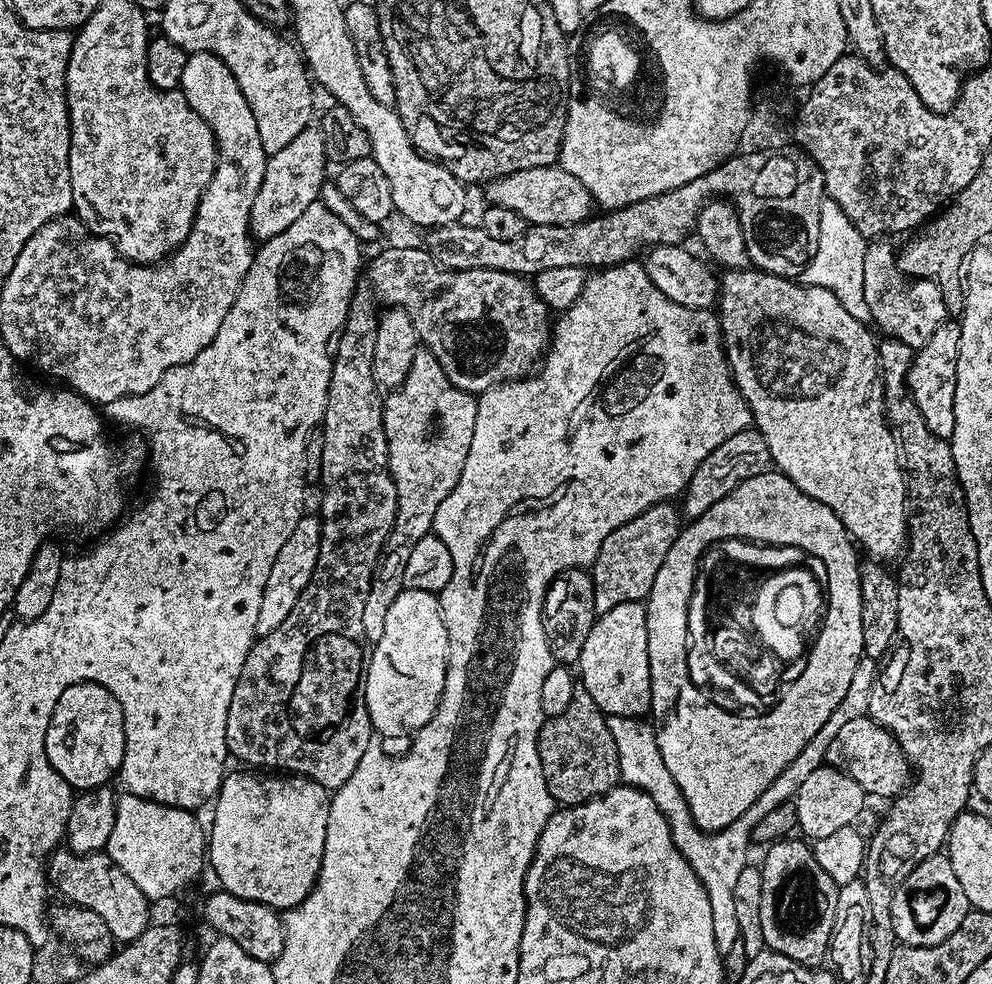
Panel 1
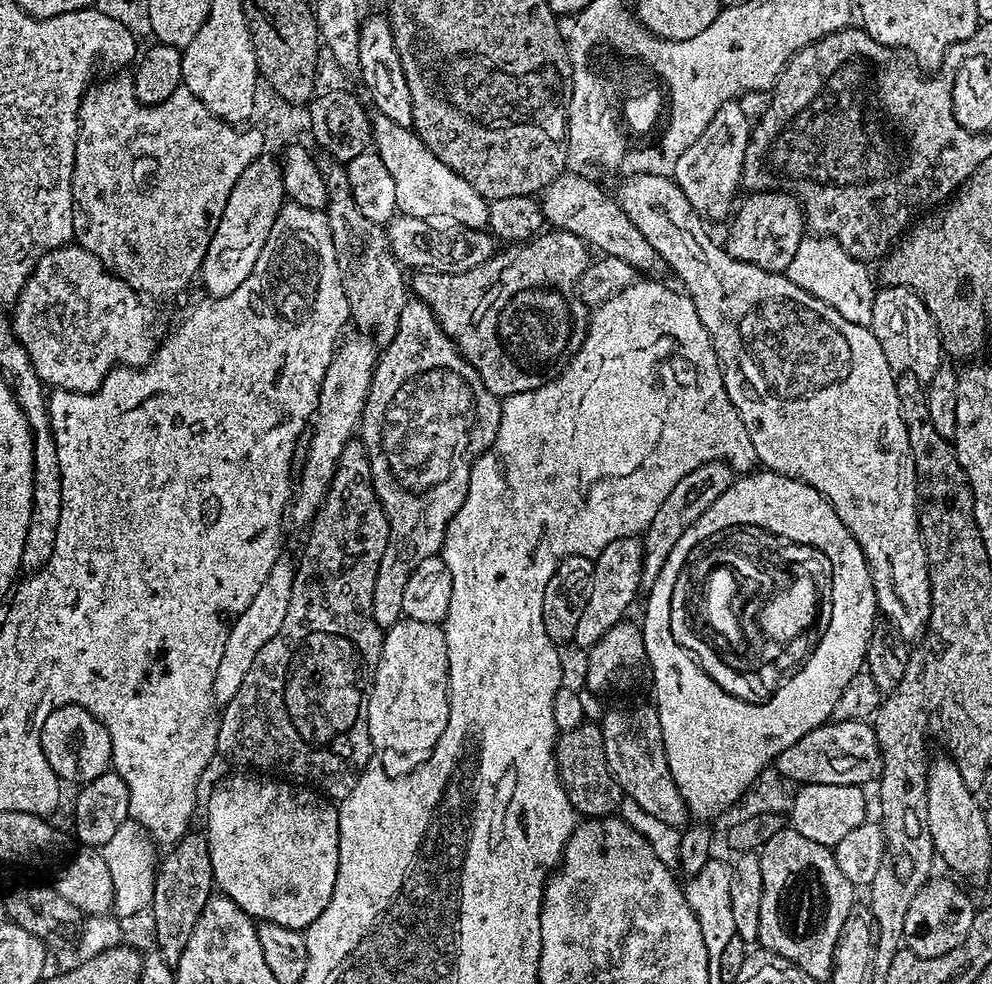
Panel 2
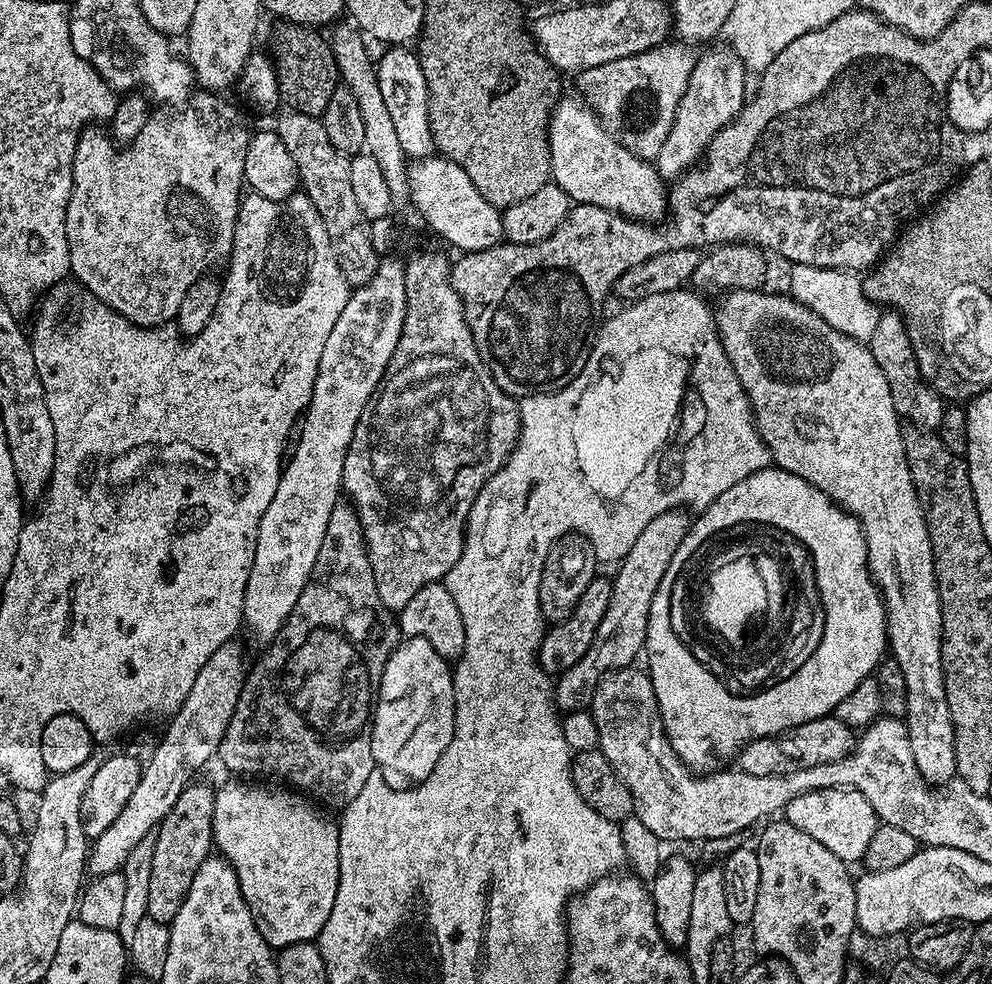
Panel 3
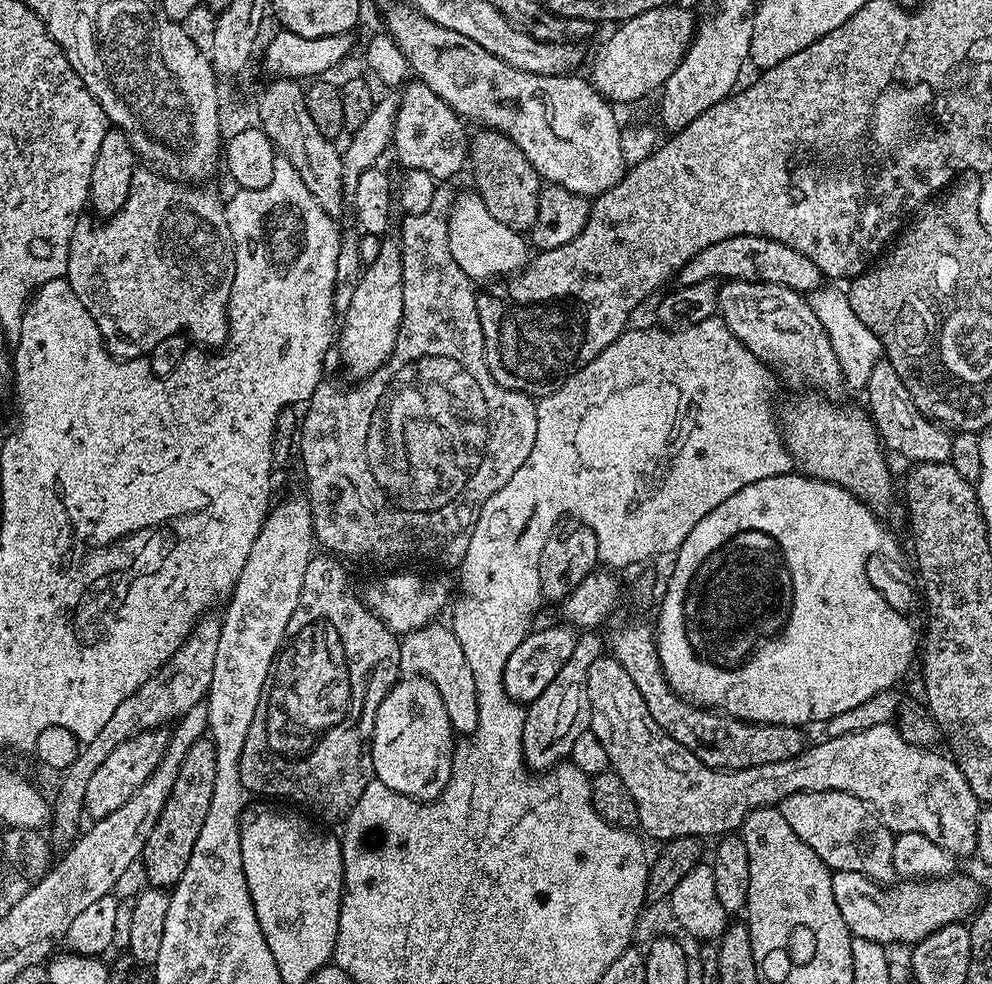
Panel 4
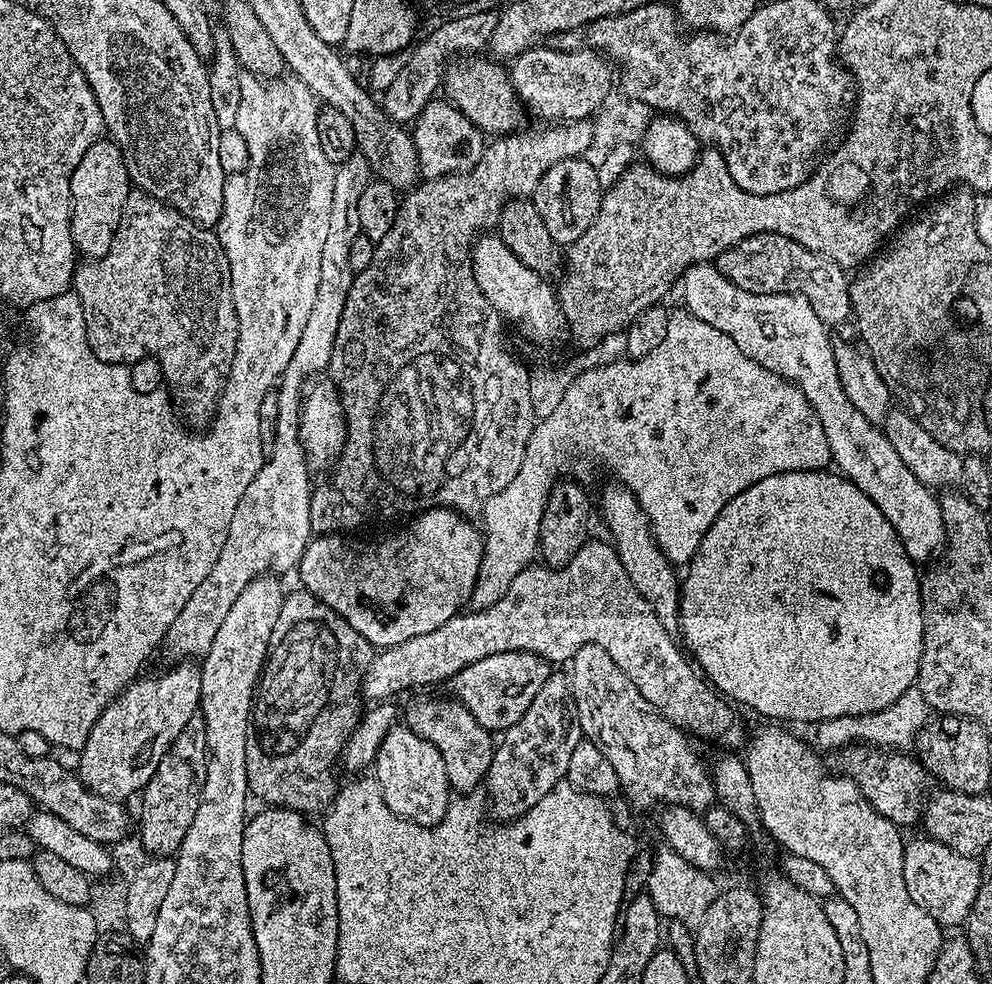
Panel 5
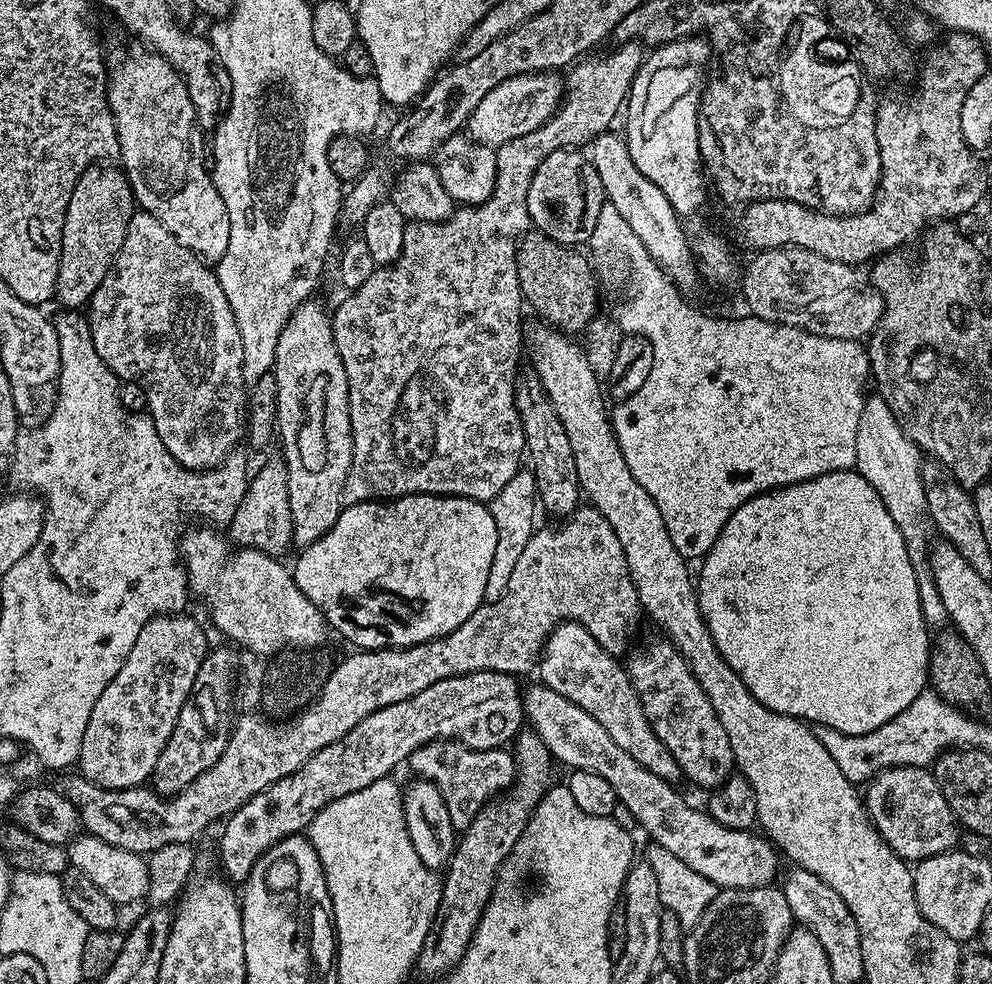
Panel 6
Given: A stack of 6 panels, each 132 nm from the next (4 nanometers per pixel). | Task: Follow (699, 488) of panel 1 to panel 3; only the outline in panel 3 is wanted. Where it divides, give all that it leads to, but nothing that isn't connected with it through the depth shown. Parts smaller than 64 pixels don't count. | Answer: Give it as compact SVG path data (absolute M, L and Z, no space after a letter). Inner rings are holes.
M673 510L666 514L658 514L638 539L634 546L619 561L620 568L612 580L610 606L606 606L606 614L594 634L594 642L586 650L583 658L574 666L565 669L558 677L554 686L554 699L557 707L564 712L583 711L593 700L593 694L601 680L611 671L620 671L631 667L636 655L644 652L646 642L646 626L650 618L650 606L657 603L656 591L660 583L669 575L672 559L678 546L690 535L690 516L687 511Z

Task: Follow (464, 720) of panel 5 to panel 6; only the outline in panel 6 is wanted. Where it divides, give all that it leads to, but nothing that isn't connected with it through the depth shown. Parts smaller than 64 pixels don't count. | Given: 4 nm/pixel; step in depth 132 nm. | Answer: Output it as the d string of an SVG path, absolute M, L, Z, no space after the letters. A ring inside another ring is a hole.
M435 739L416 748L406 761L421 780L428 780L441 791L449 812L472 812L475 816L485 804L512 787L516 779L516 761L513 753L503 747L476 750L458 740Z

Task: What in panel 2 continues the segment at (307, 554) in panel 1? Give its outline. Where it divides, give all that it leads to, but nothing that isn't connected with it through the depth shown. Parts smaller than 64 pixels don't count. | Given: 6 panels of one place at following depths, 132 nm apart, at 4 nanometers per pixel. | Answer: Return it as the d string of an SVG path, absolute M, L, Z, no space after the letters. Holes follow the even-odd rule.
M287 554L277 556L266 582L262 582L262 586L258 586L258 594L254 594L250 606L246 606L246 610L242 610L240 617L232 623L232 629L226 638L226 650L222 650L222 662L218 662L218 674L214 676L212 695L217 705L228 704L230 698L234 698L234 694L238 694L242 682L246 682L246 674L250 674L250 666L254 666L254 658L258 658L258 650L262 650L262 646L266 646L266 642L270 642L270 638L274 638L274 634L278 634L278 630L282 630L282 622L286 622L286 610L290 610L290 598L296 581L296 570L297 565Z

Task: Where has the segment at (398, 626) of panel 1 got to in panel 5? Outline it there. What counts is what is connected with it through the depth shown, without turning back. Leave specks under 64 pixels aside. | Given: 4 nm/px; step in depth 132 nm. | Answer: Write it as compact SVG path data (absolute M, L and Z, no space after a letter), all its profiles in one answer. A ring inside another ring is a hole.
M395 725L383 739L382 746L376 756L374 778L379 782L383 800L390 807L390 810L412 824L426 826L427 828L440 824L452 803L452 797L450 797L452 787L442 754L433 743L426 742L407 726Z

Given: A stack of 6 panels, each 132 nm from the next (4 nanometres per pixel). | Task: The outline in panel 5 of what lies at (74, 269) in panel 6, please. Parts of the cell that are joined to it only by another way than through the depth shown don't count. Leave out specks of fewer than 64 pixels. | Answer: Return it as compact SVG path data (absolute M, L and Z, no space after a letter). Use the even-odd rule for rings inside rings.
M110 138L95 140L90 150L82 154L82 162L78 162L70 182L70 234L72 244L81 257L89 260L100 259L110 250L129 191L130 181L122 150Z

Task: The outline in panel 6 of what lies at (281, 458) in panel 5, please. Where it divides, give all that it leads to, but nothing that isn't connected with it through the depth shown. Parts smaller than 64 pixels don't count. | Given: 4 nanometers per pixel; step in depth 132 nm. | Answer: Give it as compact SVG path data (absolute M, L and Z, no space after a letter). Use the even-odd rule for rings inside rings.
M283 459L268 460L260 469L255 469L249 479L248 489L234 514L230 525L231 539L245 548L257 548L269 556L283 557L283 552L292 544L292 515L290 514L290 490L288 468Z

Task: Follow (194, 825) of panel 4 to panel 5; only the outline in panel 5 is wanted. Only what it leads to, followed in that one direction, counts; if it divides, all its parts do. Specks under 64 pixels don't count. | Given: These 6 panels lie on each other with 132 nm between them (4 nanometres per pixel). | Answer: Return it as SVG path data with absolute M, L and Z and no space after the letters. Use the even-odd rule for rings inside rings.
M197 714L186 723L186 728L178 738L175 738L174 744L170 746L162 762L158 763L157 770L142 791L144 809L140 812L138 835L148 854L172 858L180 851L182 838L186 838L190 822L194 822L194 814L198 814L207 769L206 722L203 716Z

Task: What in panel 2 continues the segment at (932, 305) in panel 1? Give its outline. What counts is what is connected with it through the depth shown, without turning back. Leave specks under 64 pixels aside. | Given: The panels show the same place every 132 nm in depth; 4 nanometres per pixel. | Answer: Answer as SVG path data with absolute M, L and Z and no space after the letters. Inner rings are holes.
M881 287L873 298L873 320L871 325L874 338L878 338L878 346L882 346L882 354L886 354L886 362L897 373L908 374L911 368L928 368L938 370L942 367L942 345L940 332L930 310L924 300L916 292L908 288Z

